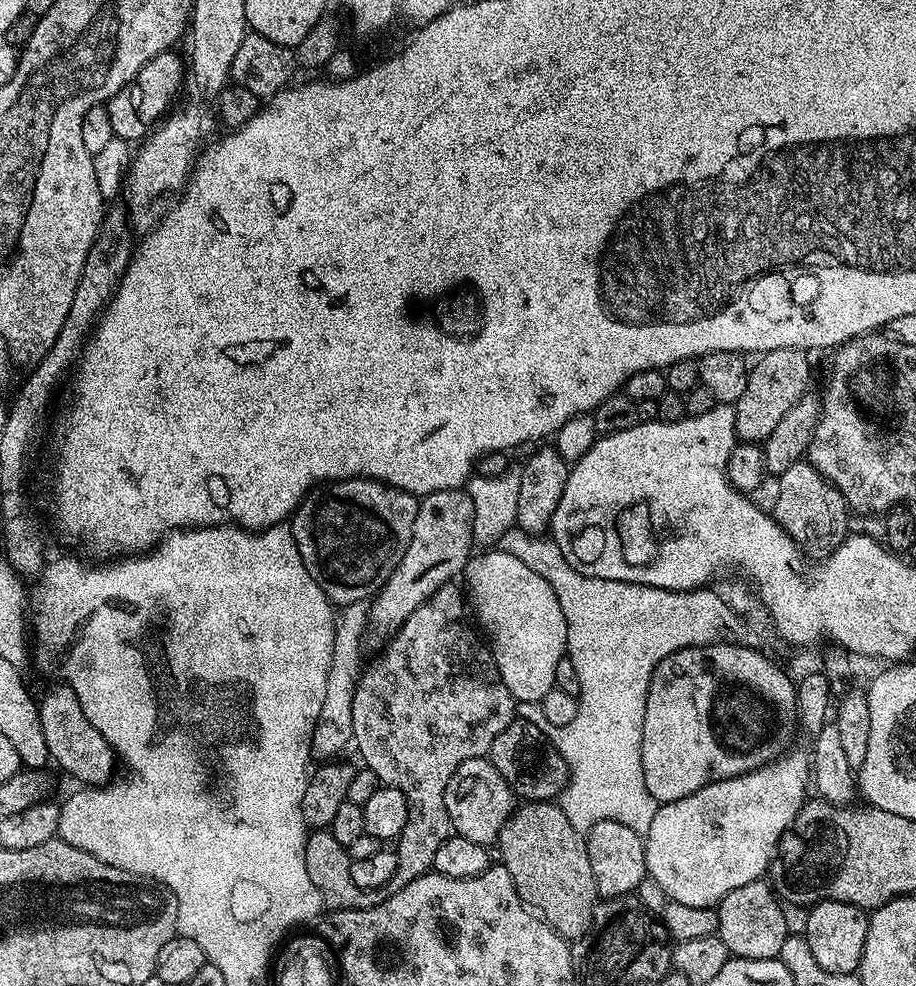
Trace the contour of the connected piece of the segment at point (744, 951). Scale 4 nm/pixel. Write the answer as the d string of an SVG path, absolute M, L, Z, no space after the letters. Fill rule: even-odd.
M763 879L746 882L746 886L738 886L738 890L730 890L730 894L722 898L716 913L718 935L722 942L726 942L733 957L741 956L755 960L777 959L782 950L782 942L786 942L790 934L786 926L784 904L776 895L771 883Z

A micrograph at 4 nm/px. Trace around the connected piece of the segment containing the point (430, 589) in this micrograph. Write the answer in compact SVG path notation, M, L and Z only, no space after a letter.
M464 488L438 490L420 500L410 546L406 554L402 554L402 562L398 562L394 574L390 574L387 582L380 587L374 615L370 620L371 635L376 635L380 642L387 641L404 625L406 618L418 610L418 606L422 606L440 587L453 583L463 573L474 552L474 516L474 502Z

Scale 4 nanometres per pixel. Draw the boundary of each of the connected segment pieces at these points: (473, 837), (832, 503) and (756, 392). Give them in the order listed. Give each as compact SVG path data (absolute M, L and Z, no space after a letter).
M483 756L462 762L446 786L446 814L450 814L453 833L485 846L495 845L499 841L502 826L506 826L517 804L518 796L507 779Z
M802 458L785 472L779 473L780 485L776 488L776 520L790 534L803 551L812 558L827 558L843 540L848 539L850 509L844 496L826 477Z
M779 348L763 353L757 364L751 365L746 382L746 390L742 390L742 398L735 402L736 410L736 435L744 442L763 442L768 435L778 426L778 421L786 415L790 406L798 403L809 391L808 383L812 380L812 364L808 361L809 353L802 348Z

